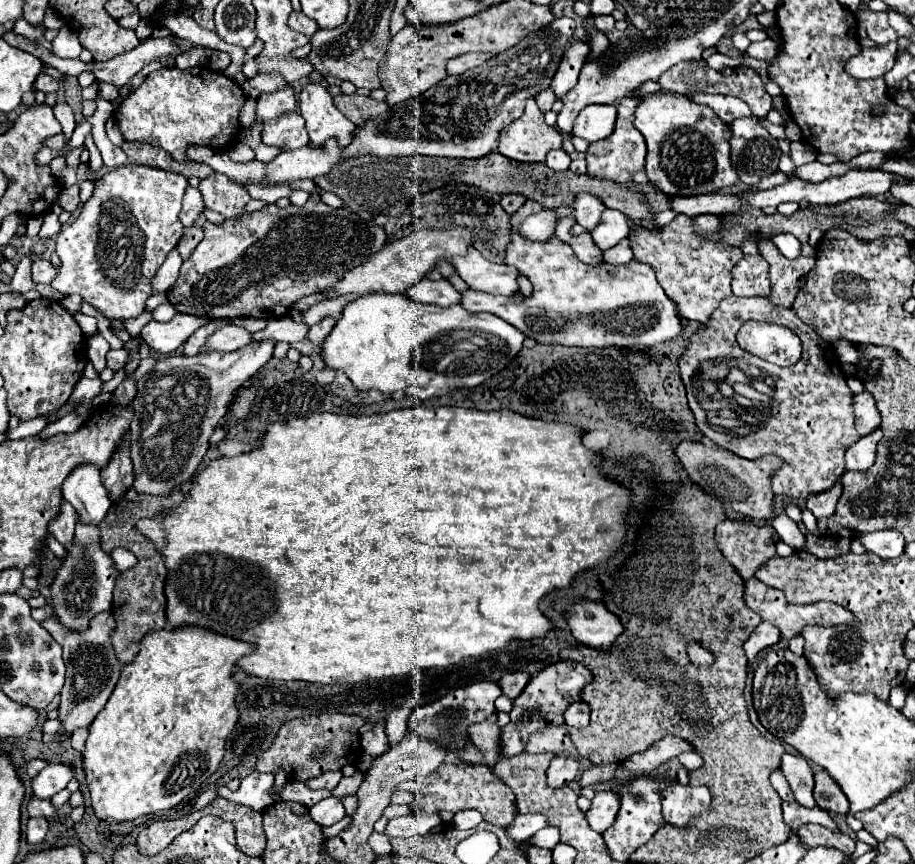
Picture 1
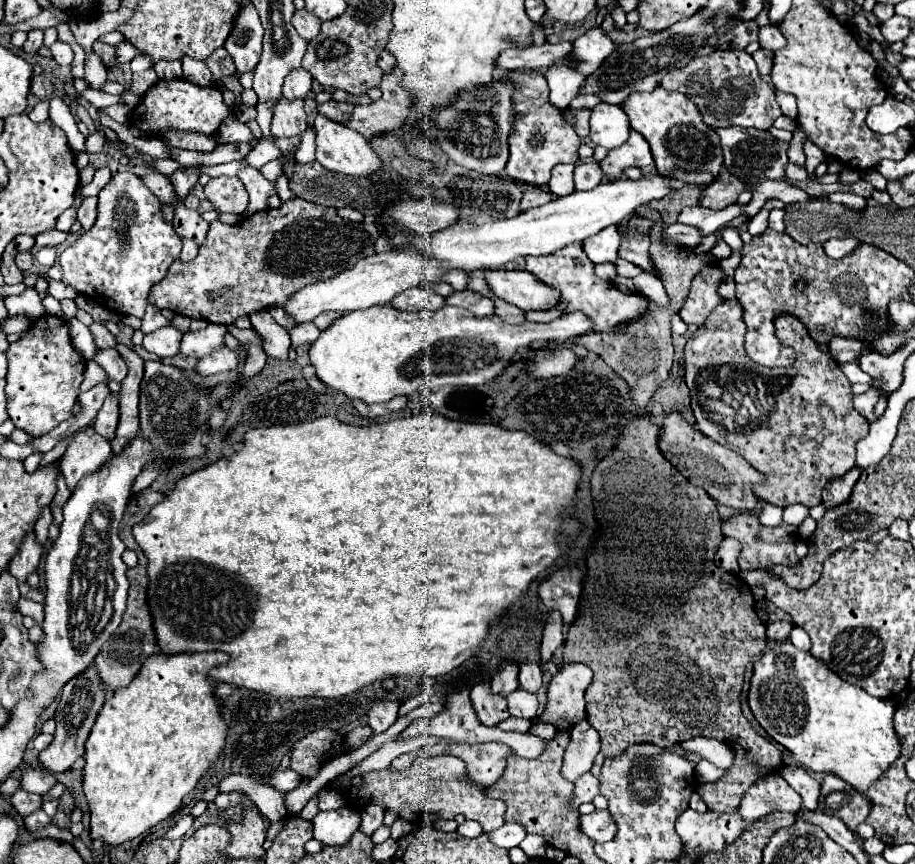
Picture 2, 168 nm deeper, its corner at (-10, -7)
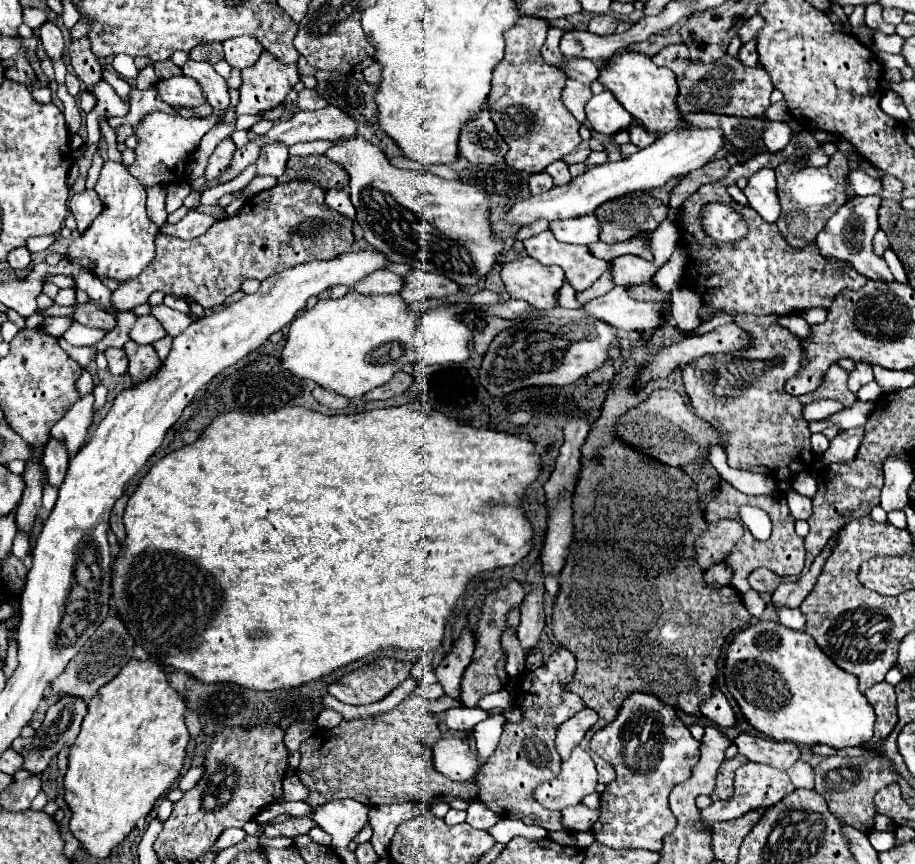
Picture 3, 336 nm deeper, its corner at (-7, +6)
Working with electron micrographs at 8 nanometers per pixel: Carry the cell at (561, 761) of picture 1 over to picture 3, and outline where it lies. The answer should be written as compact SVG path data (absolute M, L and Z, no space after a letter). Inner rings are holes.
M584 709L580 713L576 713L572 719L564 721L556 733L556 749L560 753L560 757L568 757L570 751L580 745L584 733L598 721L598 715L592 709Z

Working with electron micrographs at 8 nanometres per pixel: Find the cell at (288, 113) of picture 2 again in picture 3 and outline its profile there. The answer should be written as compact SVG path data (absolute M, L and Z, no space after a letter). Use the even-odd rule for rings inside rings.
M262 51L260 59L242 71L240 103L236 105L236 117L256 115L266 109L278 107L286 93L298 83L298 67L280 65L272 53Z

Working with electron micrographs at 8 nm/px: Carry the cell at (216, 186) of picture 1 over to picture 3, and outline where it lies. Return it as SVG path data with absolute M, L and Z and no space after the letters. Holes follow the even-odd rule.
M226 137L224 141L218 143L218 147L210 155L210 163L206 167L206 179L216 179L220 173L224 173L228 169L234 149L236 149L236 145L230 137Z

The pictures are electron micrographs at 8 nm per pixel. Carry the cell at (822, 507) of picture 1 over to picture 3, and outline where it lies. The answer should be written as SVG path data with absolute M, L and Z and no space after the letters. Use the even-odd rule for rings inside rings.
M854 427L854 429L846 429L840 431L832 441L826 453L822 453L822 461L824 465L832 465L832 463L848 463L856 457L856 451L860 447L860 441L864 437L864 429L862 427Z

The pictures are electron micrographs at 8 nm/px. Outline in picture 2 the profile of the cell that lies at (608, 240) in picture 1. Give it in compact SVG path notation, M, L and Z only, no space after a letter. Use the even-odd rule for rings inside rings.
M607 226L599 234L583 240L583 250L591 262L615 262L621 246L621 234L617 226Z

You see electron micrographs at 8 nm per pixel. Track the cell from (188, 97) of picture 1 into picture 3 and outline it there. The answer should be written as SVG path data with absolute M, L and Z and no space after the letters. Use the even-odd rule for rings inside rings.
M186 75L162 79L156 83L156 87L160 97L172 107L198 107L206 103L200 85Z

